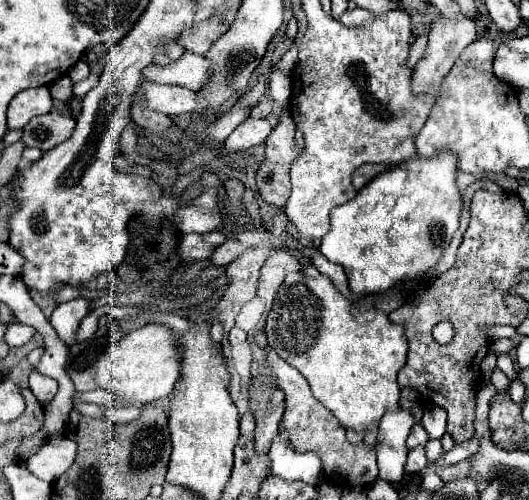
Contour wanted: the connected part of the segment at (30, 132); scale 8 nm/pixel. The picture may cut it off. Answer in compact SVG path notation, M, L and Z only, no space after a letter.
M49 112L45 116L35 116L29 124L25 124L21 142L27 148L39 148L47 152L57 144L65 142L73 134L73 128L75 128L75 120L71 116Z

